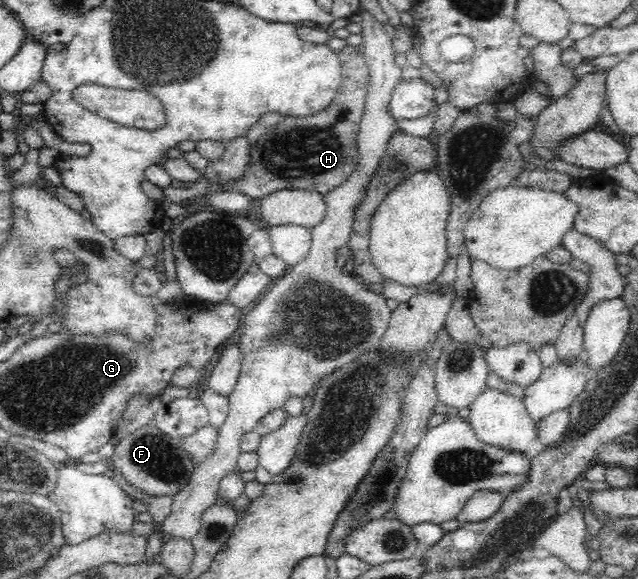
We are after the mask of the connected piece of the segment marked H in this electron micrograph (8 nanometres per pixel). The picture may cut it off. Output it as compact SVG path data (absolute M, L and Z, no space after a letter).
M357 47L339 51L342 83L327 108L309 116L283 116L283 120L249 150L244 175L234 183L223 183L222 190L239 191L250 199L264 198L283 188L317 190L325 195L343 184L358 163L357 136L366 105L371 73L365 56Z

